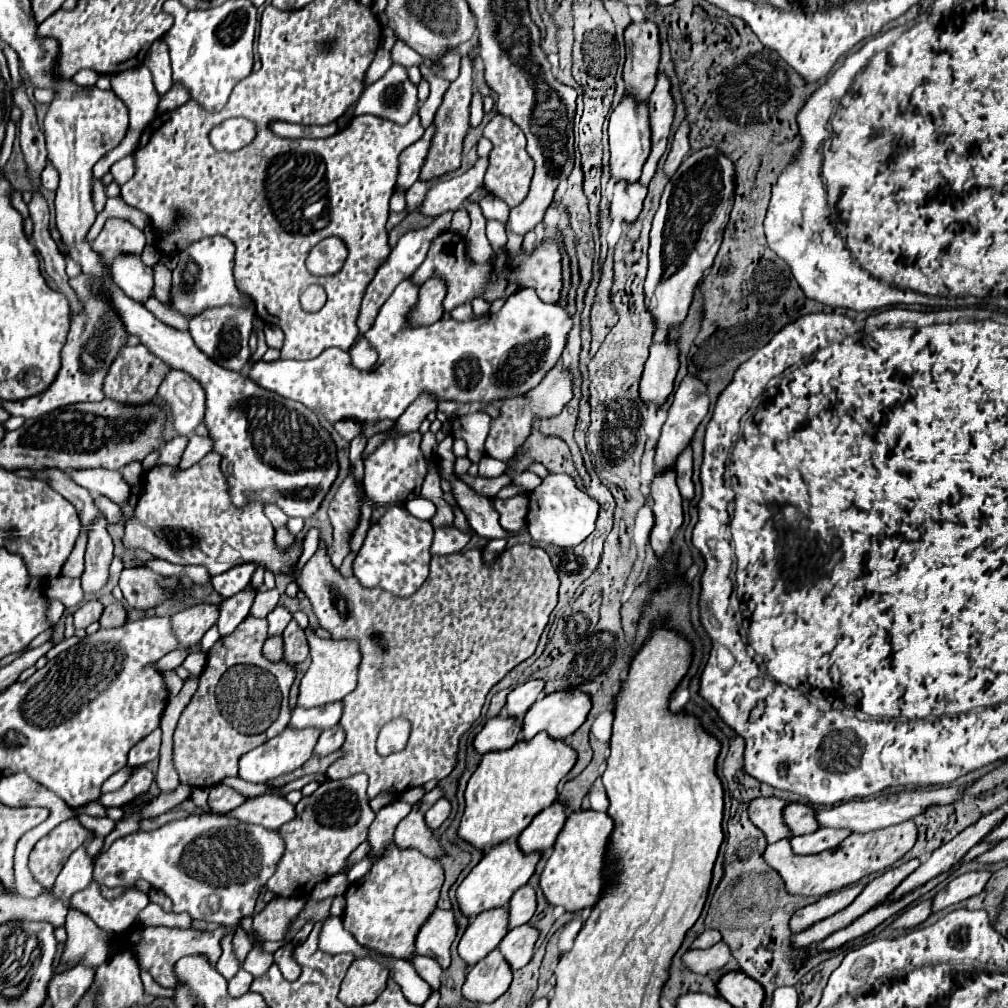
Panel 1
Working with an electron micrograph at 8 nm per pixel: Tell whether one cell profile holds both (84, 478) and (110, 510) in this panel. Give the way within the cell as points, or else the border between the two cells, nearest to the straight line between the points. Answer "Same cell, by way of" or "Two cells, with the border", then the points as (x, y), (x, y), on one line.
Two cells, with the border (95, 496), (106, 496), (107, 498), (109, 498), (109, 500), (115, 502), (115, 504), (117, 504), (117, 506), (119, 506), (120, 508)

